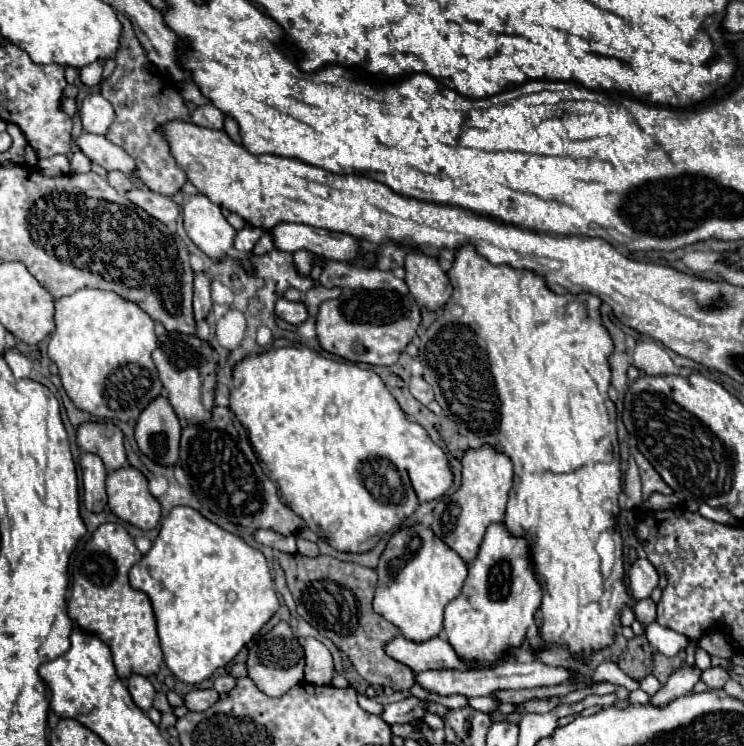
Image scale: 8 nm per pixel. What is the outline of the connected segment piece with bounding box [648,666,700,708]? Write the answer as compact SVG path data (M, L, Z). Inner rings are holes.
M682 666L680 670L676 670L668 682L648 700L652 706L658 706L658 708L664 708L668 706L672 700L680 698L680 696L686 696L694 684L698 682L698 676L700 676L700 670L694 666L694 668L686 668Z

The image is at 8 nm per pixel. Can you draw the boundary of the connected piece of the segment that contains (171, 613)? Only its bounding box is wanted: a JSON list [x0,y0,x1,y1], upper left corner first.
[130,506,280,684]

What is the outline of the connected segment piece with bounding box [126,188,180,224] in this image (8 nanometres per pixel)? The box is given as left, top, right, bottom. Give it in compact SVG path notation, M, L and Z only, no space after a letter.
M134 188L126 196L130 200L134 200L134 204L138 204L142 210L146 210L156 220L162 220L164 224L170 224L180 216L180 206L172 198L158 196L156 192Z

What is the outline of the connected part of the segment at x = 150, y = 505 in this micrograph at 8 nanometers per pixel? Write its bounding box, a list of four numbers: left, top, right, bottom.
[106,466,160,530]

